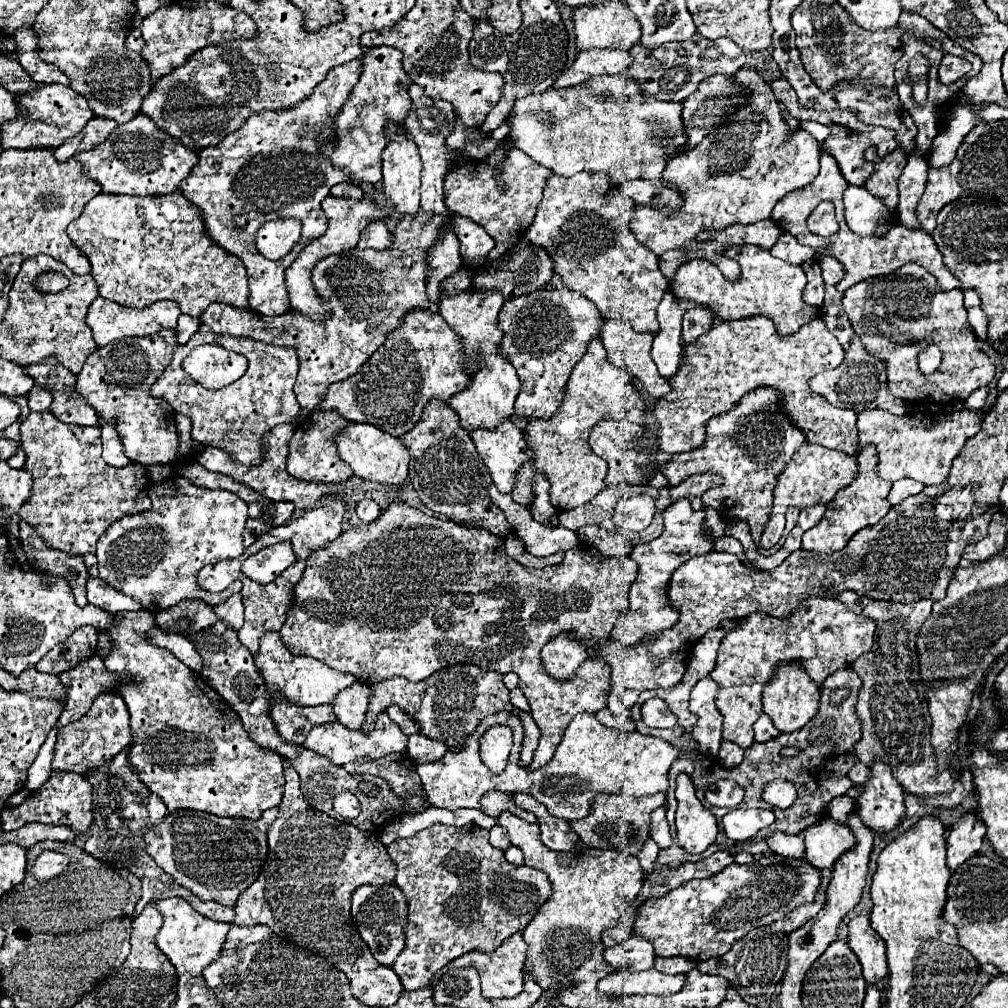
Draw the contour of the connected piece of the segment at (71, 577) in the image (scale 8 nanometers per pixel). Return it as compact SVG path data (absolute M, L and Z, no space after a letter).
M19 521L19 541L27 553L31 567L35 567L37 571L65 577L73 587L77 605L80 607L87 605L87 577L89 575L97 577L97 557L93 553L85 555L85 563L83 563L83 555L65 555L63 551L49 547L41 539L41 535L37 535L37 529L25 521Z

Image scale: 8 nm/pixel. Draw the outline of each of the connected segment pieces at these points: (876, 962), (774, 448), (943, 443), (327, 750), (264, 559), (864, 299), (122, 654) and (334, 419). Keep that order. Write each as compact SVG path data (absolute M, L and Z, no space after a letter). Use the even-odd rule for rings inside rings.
M863 911L849 921L849 947L859 957L863 967L863 977L867 983L887 987L887 957L885 957L885 943L873 931L869 913Z
M757 387L757 391L749 391L749 395L745 395L737 407L733 407L733 411L709 419L705 443L695 451L673 455L661 467L661 473L669 479L671 485L679 485L685 477L699 473L723 477L721 485L703 493L705 507L717 509L725 519L745 519L751 527L757 553L770 556L782 548L789 531L797 523L799 509L789 507L785 513L787 527L777 545L771 549L761 547L763 527L769 523L769 515L773 511L773 487L777 483L777 475L785 469L791 455L801 447L803 441L803 431L789 423L789 415L785 415L785 409L781 407L779 391L775 393L771 387Z
M873 409L859 413L857 429L861 447L875 445L877 449L877 473L881 479L893 483L897 479L909 477L923 485L937 485L947 477L953 459L959 455L967 439L971 439L981 429L981 421L983 415L969 409L931 414L910 411L901 417L889 411Z
M381 711L381 715L377 715L373 729L369 733L365 733L363 729L349 731L339 721L333 721L333 723L323 723L323 725L313 727L313 731L309 731L303 745L307 749L317 751L319 755L327 755L335 765L345 765L345 763L355 761L355 759L365 757L365 755L379 759L379 757L385 757L389 753L407 753L407 737L403 735L401 729L397 729L397 725L389 719L389 715L385 711Z
M277 543L271 547L265 547L261 553L251 555L243 563L243 573L259 583L269 583L277 575L281 575L291 563L295 561L295 555L291 551L289 543Z
M907 263L891 275L871 277L871 279L865 279L865 281L849 287L843 295L843 309L849 315L851 327L861 337L865 351L885 363L889 391L895 397L905 399L911 405L925 405L925 403L949 405L949 403L965 401L973 391L989 385L995 377L993 361L989 359L989 355L985 351L979 349L975 333L973 333L971 325L967 323L967 311L963 307L963 291L961 289L939 291L935 277L929 275L923 267L919 267L915 263ZM921 341L925 341L925 343L933 341L941 347L943 359L941 359L939 369L933 375L923 375L917 367L917 351L921 349L921 345L925 345Z
M141 609L137 613L121 615L117 617L117 623L119 627L107 631L113 641L113 649L103 661L109 673L125 677L125 681L117 685L117 693L123 695L131 715L133 743L129 745L129 767L141 775L141 781L145 781L145 785L163 799L169 811L197 809L217 817L259 819L263 811L279 805L285 785L283 757L249 739L239 715L173 653L147 645L145 631L155 623L149 611Z
M317 411L311 413L307 419L303 419L291 441L289 441L289 459L287 459L287 471L295 479L303 481L313 481L313 483L329 483L329 481L343 481L353 475L349 465L343 463L343 459L337 453L335 445L335 433L341 431L347 425L347 421L335 413L335 411Z

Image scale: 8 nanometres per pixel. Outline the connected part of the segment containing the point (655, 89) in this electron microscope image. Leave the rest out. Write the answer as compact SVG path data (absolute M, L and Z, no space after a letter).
M695 35L689 41L679 41L671 45L663 45L657 49L647 49L643 45L631 47L633 63L627 69L627 75L641 87L641 95L665 99L665 101L683 101L687 99L697 85L711 75L727 75L733 77L737 69L745 65L745 53L729 39L709 41L703 35Z

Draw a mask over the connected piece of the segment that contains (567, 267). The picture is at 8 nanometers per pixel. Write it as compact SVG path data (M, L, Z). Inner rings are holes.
M577 173L573 177L559 177L551 175L547 179L543 199L537 207L537 215L527 229L525 237L531 243L537 243L549 251L549 255L555 261L555 273L561 275L563 283L593 301L601 313L601 317L607 319L619 319L629 323L635 331L659 331L659 323L655 317L657 305L661 303L665 291L667 291L667 279L659 271L657 255L651 253L641 241L635 239L631 233L629 221L633 213L635 201L631 197L621 195L621 187L613 185L605 175L601 173Z

